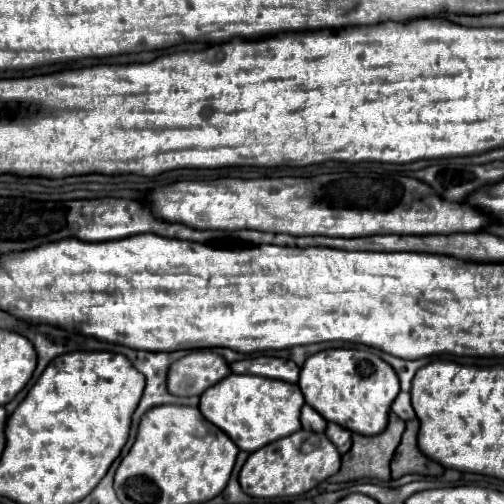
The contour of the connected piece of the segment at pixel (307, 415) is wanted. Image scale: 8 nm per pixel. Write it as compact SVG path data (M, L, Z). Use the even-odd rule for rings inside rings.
M308 404L302 406L302 414L300 414L300 422L302 422L302 428L310 430L310 432L324 432L326 430L326 420L316 412L312 410Z

